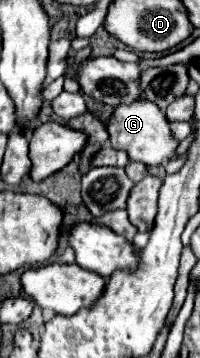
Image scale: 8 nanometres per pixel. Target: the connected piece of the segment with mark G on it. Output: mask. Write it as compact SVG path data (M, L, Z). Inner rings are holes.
M136 100L132 104L118 106L108 120L108 132L112 148L128 152L128 158L132 162L142 162L146 166L160 166L176 156L178 140L170 130L170 122L166 114L150 100Z

